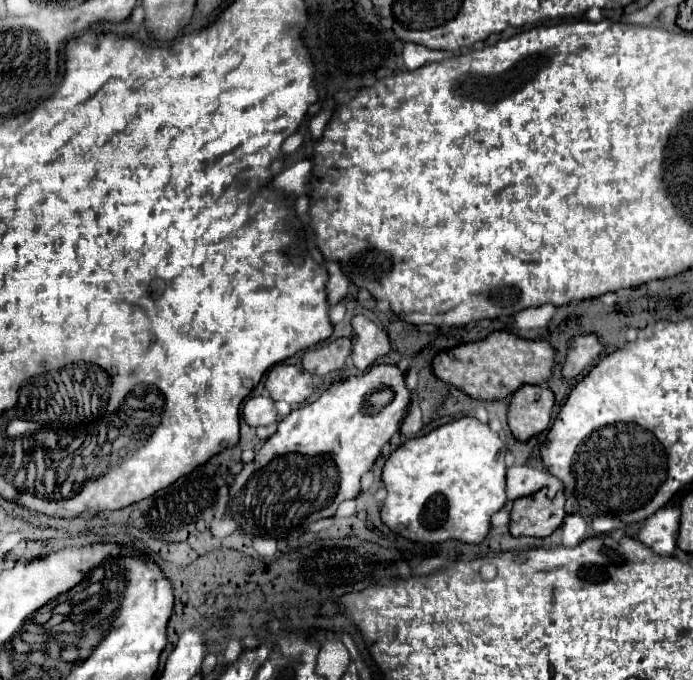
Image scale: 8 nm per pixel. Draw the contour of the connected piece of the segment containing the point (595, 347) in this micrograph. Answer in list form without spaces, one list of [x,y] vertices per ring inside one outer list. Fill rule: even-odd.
[[[583,334],[583,336],[569,340],[569,354],[563,366],[563,376],[567,380],[577,378],[585,370],[593,368],[601,360],[603,348],[605,348],[603,342],[595,334]]]

